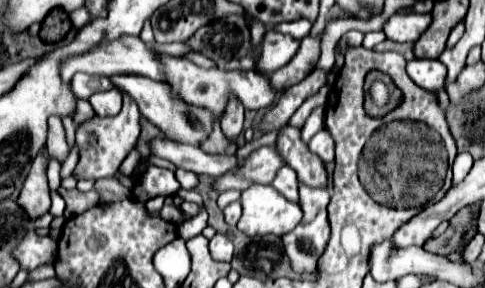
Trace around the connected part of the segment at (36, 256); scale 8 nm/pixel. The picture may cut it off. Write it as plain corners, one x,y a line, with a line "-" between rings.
28,231
26,239
16,247
16,257
20,257
22,269
36,269
42,263
54,261
54,239
40,237
36,231

